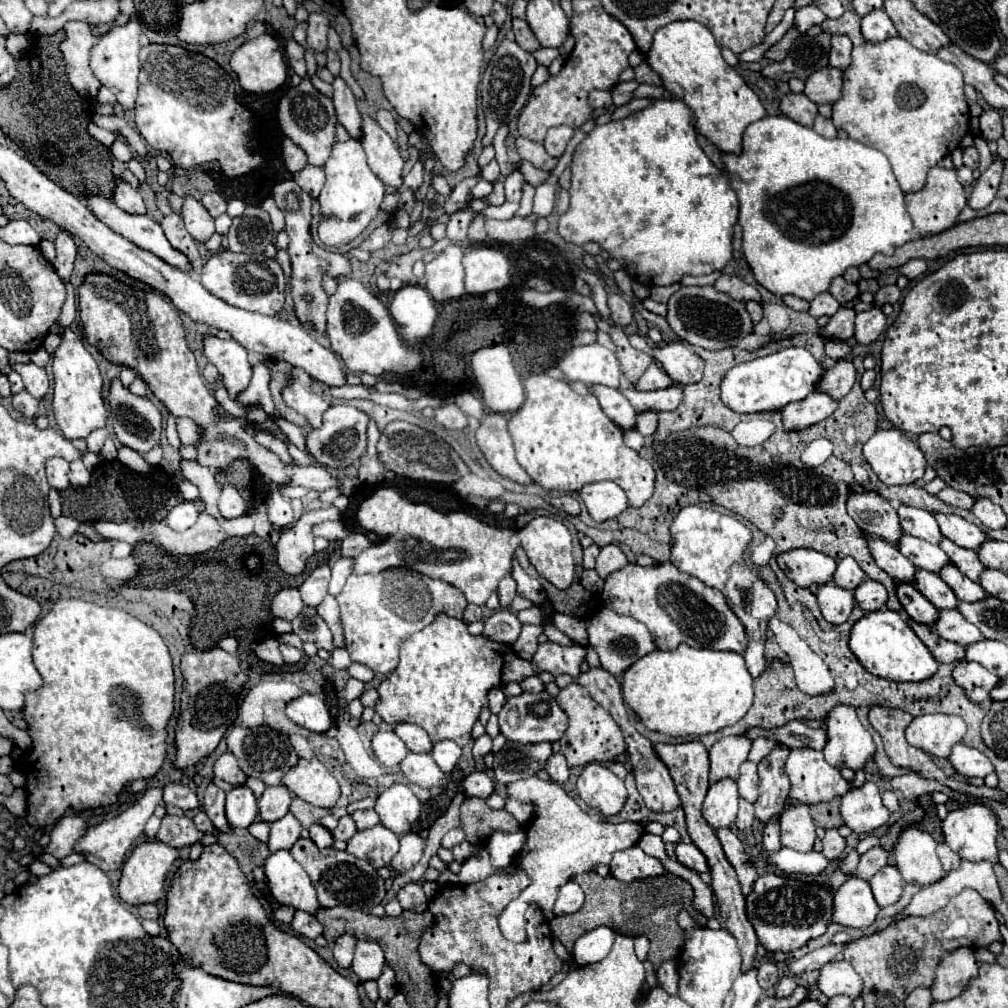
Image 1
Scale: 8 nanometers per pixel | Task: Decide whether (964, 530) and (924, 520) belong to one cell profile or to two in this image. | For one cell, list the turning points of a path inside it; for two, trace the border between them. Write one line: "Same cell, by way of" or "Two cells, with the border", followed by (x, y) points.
Two cells, with the border (935, 514), (935, 518), (938, 522), (943, 538)

